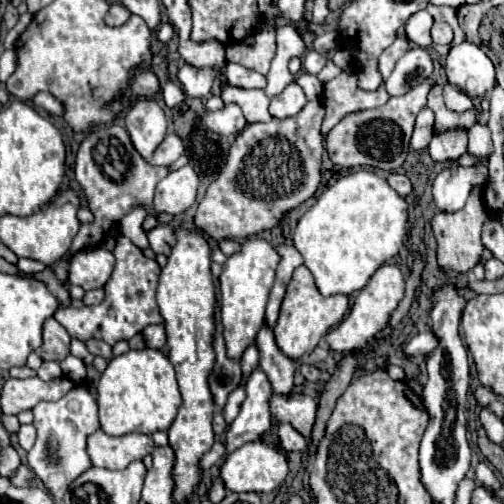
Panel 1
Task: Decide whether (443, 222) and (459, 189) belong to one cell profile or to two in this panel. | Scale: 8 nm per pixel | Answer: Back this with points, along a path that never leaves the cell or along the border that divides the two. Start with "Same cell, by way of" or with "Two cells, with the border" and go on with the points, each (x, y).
Two cells, with the border (439, 212), (455, 213), (456, 211), (463, 209), (464, 205), (467, 203), (470, 193), (473, 191), (473, 188), (477, 186), (480, 186), (482, 188)

